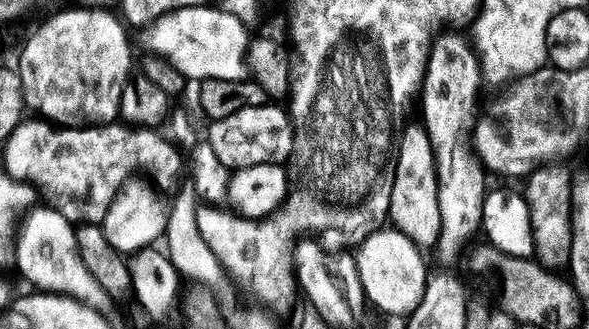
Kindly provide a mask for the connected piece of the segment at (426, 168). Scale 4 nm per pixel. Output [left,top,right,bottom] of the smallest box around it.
[387,124,440,248]

